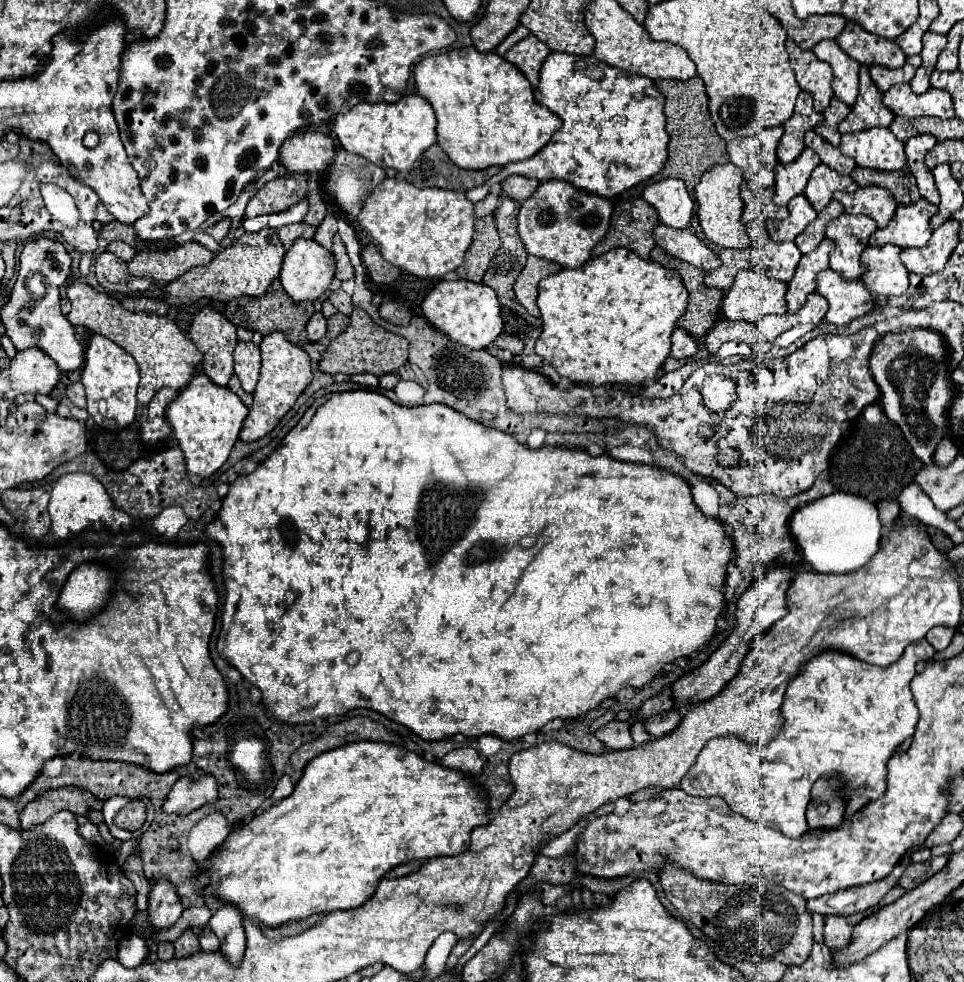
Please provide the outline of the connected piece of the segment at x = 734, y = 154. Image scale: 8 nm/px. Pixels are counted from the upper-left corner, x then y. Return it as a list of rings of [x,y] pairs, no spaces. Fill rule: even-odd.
[[[782,126],[766,128],[754,136],[728,142],[730,162],[744,170],[744,180],[752,192],[774,184],[774,168],[778,164],[776,146],[784,134]]]

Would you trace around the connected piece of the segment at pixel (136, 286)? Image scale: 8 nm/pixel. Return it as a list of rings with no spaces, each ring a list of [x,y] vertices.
[[[102,252],[96,258],[96,278],[100,286],[114,294],[126,294],[126,292],[146,292],[152,286],[152,278],[136,278],[128,274],[128,266],[124,260],[120,260],[112,252]]]

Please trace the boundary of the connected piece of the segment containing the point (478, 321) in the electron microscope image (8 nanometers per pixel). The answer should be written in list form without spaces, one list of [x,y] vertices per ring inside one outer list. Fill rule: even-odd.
[[[440,280],[432,292],[422,302],[422,314],[428,322],[440,332],[444,332],[450,340],[462,342],[470,348],[486,348],[496,336],[502,332],[500,304],[496,292],[486,284],[476,284],[468,280]]]

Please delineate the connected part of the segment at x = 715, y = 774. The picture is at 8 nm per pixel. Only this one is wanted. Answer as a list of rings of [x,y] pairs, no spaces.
[[[928,640],[910,644],[902,658],[888,668],[864,664],[842,652],[818,654],[788,686],[782,702],[784,728],[780,736],[776,736],[766,748],[744,744],[744,740],[734,736],[710,740],[698,754],[696,764],[684,776],[680,788],[690,796],[720,796],[734,812],[766,828],[780,830],[788,838],[800,838],[808,832],[806,808],[812,800],[812,786],[818,778],[832,776],[842,780],[840,796],[844,800],[854,796],[866,796],[868,800],[882,798],[886,792],[886,762],[892,758],[894,750],[914,734],[918,724],[918,708],[912,692],[908,690],[910,680],[916,674],[916,664],[926,662],[932,656],[934,648],[928,644]]]

